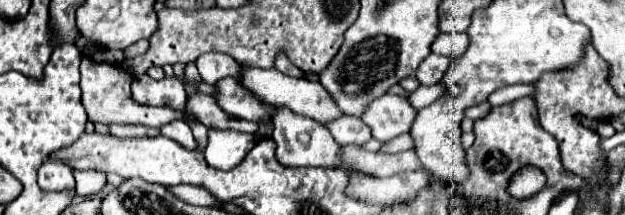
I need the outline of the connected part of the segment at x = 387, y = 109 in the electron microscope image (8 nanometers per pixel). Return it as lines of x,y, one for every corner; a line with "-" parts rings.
385,94
369,104
367,114
363,114
363,122
371,128
371,134
379,142
387,142
403,132
409,132
417,110
407,102
407,98

